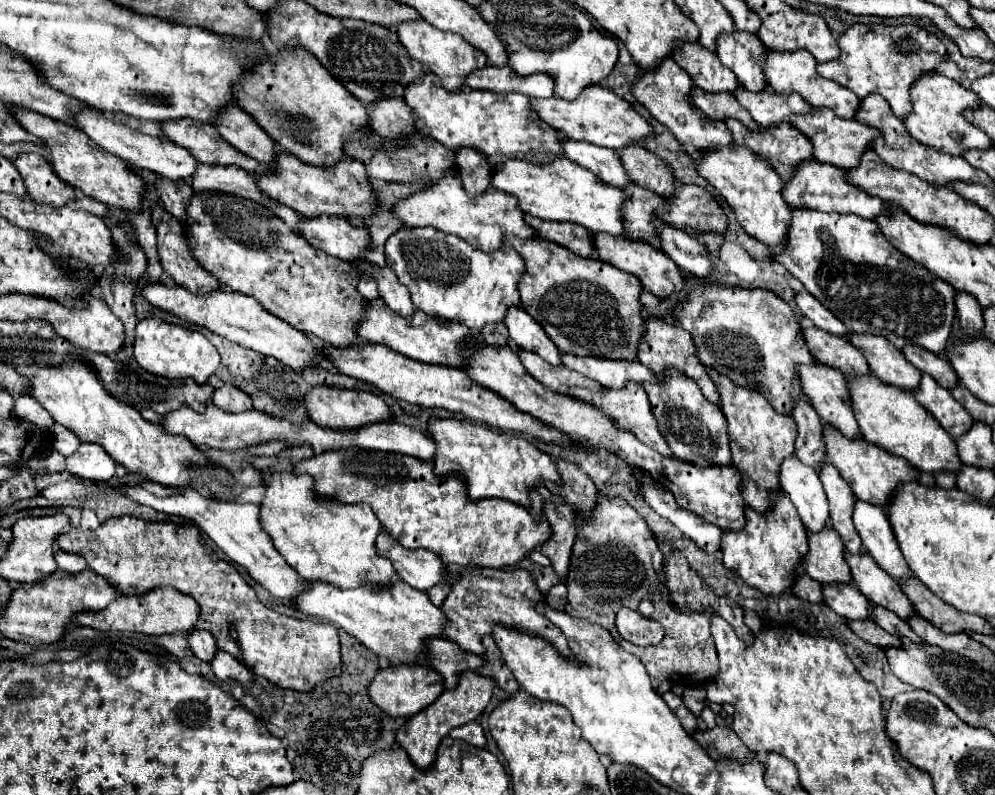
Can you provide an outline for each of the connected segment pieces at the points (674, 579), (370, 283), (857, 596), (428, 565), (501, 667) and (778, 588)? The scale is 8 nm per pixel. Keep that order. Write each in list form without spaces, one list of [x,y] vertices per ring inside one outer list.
[[[671,552],[669,558],[667,558],[665,564],[663,564],[663,572],[665,572],[665,588],[667,588],[667,592],[669,592],[671,604],[675,604],[681,612],[709,612],[709,614],[719,614],[723,620],[727,620],[727,622],[735,628],[735,634],[737,634],[741,640],[745,640],[747,644],[753,644],[753,632],[751,632],[751,630],[745,626],[745,622],[743,622],[743,610],[741,610],[737,604],[733,604],[731,600],[719,598],[719,596],[715,596],[711,590],[707,590],[707,588],[703,586],[701,578],[699,578],[699,574],[693,572],[693,570],[687,566],[687,562],[685,562],[683,556]]]
[[[361,276],[357,290],[359,290],[361,295],[363,295],[367,300],[373,300],[379,297],[376,282],[367,276]]]
[[[823,586],[825,604],[847,620],[873,620],[871,602],[855,586]]]
[[[387,532],[379,534],[377,552],[389,558],[401,580],[417,590],[427,592],[437,584],[453,586],[455,580],[459,580],[459,570],[447,570],[449,566],[435,552],[423,548],[403,548],[395,538],[387,536]]]
[[[487,636],[487,638],[483,638],[483,646],[487,648],[487,652],[485,652],[487,666],[479,668],[479,674],[493,678],[493,680],[497,682],[497,686],[499,686],[503,692],[507,692],[507,694],[515,694],[515,692],[519,690],[519,684],[517,684],[515,676],[511,674],[511,670],[507,668],[507,664],[503,662],[501,652],[499,652],[495,640]]]
[[[773,494],[775,506],[767,514],[757,514],[753,508],[745,510],[747,524],[741,532],[723,534],[723,564],[733,574],[741,576],[749,586],[761,590],[765,596],[779,596],[793,586],[795,572],[803,564],[809,544],[807,530],[787,494]]]

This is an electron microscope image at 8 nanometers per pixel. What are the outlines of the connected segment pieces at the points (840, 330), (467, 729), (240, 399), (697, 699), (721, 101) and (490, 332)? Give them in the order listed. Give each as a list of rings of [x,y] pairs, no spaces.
[[[797,292],[797,306],[799,310],[805,314],[805,318],[809,318],[817,328],[831,332],[835,336],[843,336],[849,338],[849,330],[845,328],[843,322],[839,322],[819,300],[815,300],[809,292]]]
[[[469,722],[461,728],[455,728],[449,732],[451,738],[457,738],[457,740],[463,740],[467,744],[473,744],[473,746],[479,746],[483,748],[485,746],[485,734],[483,734],[483,728],[477,724],[477,722]]]
[[[223,384],[213,392],[213,404],[227,412],[247,412],[253,408],[251,398],[233,384]]]
[[[687,688],[683,692],[683,704],[699,718],[699,712],[705,706],[705,688]]]
[[[695,88],[695,106],[705,112],[707,118],[711,120],[725,120],[725,118],[735,118],[741,124],[745,124],[749,130],[759,132],[759,124],[751,118],[751,114],[737,102],[735,94],[709,94],[699,88]]]
[[[487,324],[487,328],[483,328],[481,336],[487,344],[509,346],[509,332],[507,332],[505,324]]]

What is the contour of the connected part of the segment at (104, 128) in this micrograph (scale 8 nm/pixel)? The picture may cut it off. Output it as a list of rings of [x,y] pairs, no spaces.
[[[87,106],[83,112],[79,112],[79,116],[75,116],[75,120],[77,120],[79,128],[83,132],[87,132],[87,136],[91,140],[95,140],[95,144],[99,144],[103,150],[119,156],[121,160],[125,160],[135,170],[145,170],[145,172],[169,178],[173,182],[189,180],[189,178],[193,178],[193,174],[197,170],[197,160],[185,148],[181,148],[181,146],[177,146],[165,138],[153,138],[153,136],[141,134],[129,126],[115,124],[105,114],[101,114],[99,110],[95,110],[91,106]]]

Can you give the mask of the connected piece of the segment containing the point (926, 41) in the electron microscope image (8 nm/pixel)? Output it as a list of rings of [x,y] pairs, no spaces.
[[[855,24],[839,38],[841,56],[835,62],[817,64],[819,76],[833,80],[859,98],[869,94],[881,94],[893,114],[905,120],[911,114],[911,86],[925,74],[933,74],[937,70],[937,62],[945,60],[947,48],[943,42],[929,30],[917,24],[899,24],[899,26],[885,26],[885,24]]]

